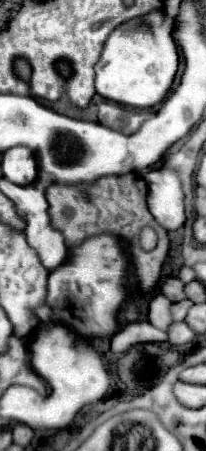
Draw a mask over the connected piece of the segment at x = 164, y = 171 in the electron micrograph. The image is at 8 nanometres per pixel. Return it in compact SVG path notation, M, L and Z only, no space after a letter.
M162 167L150 171L144 179L148 183L148 209L154 215L154 219L166 231L180 229L186 223L186 213L178 173L174 169Z

